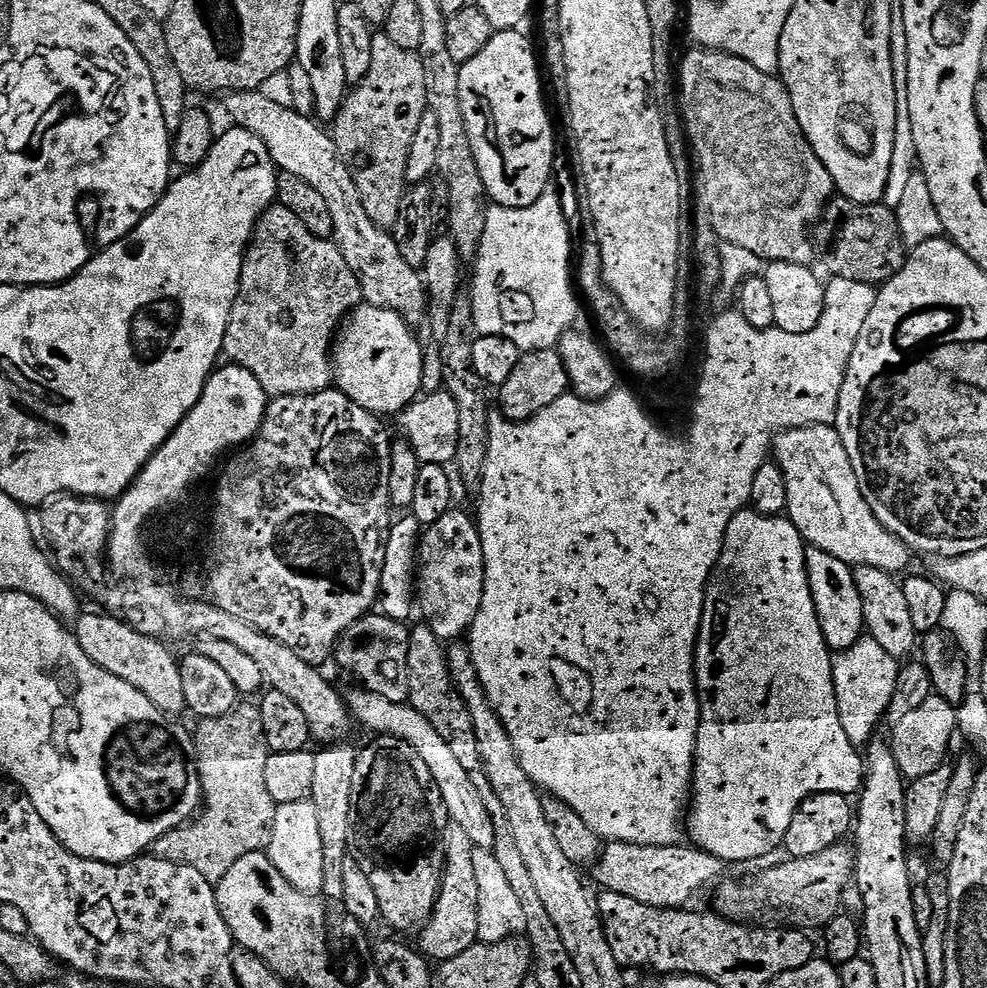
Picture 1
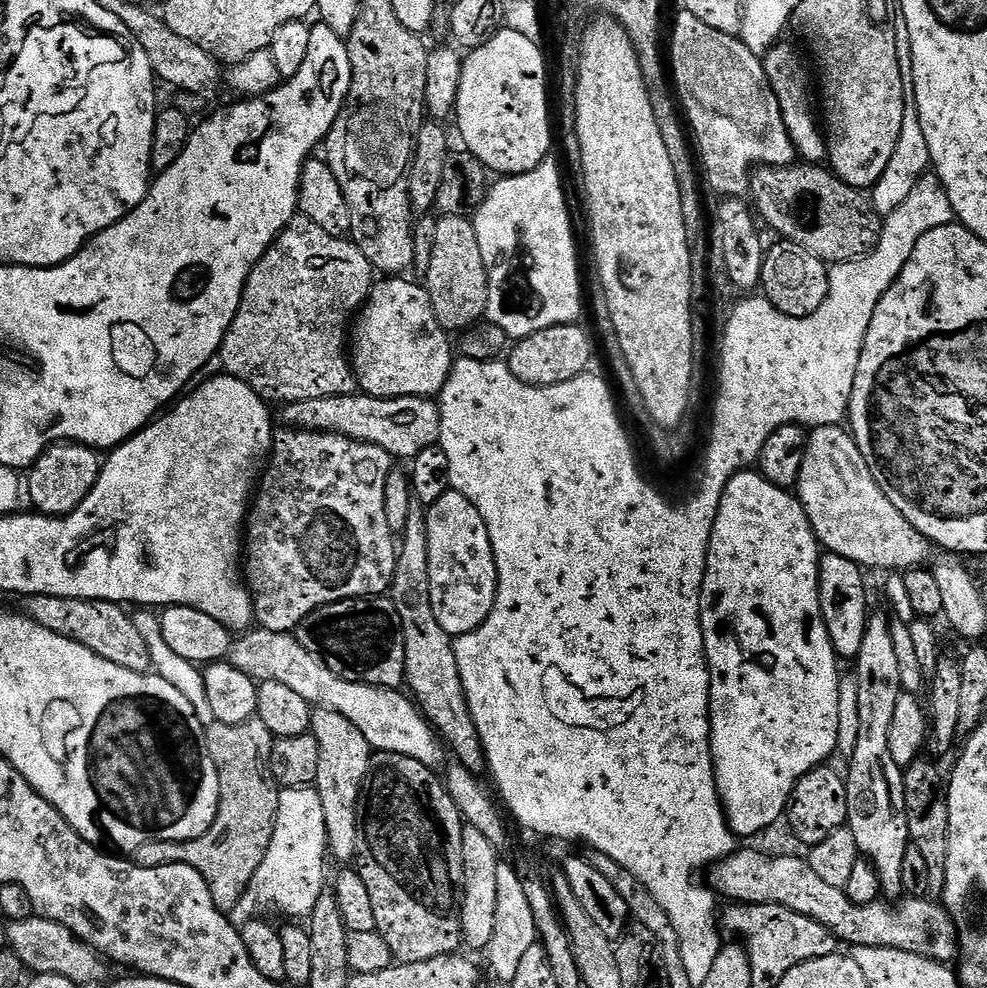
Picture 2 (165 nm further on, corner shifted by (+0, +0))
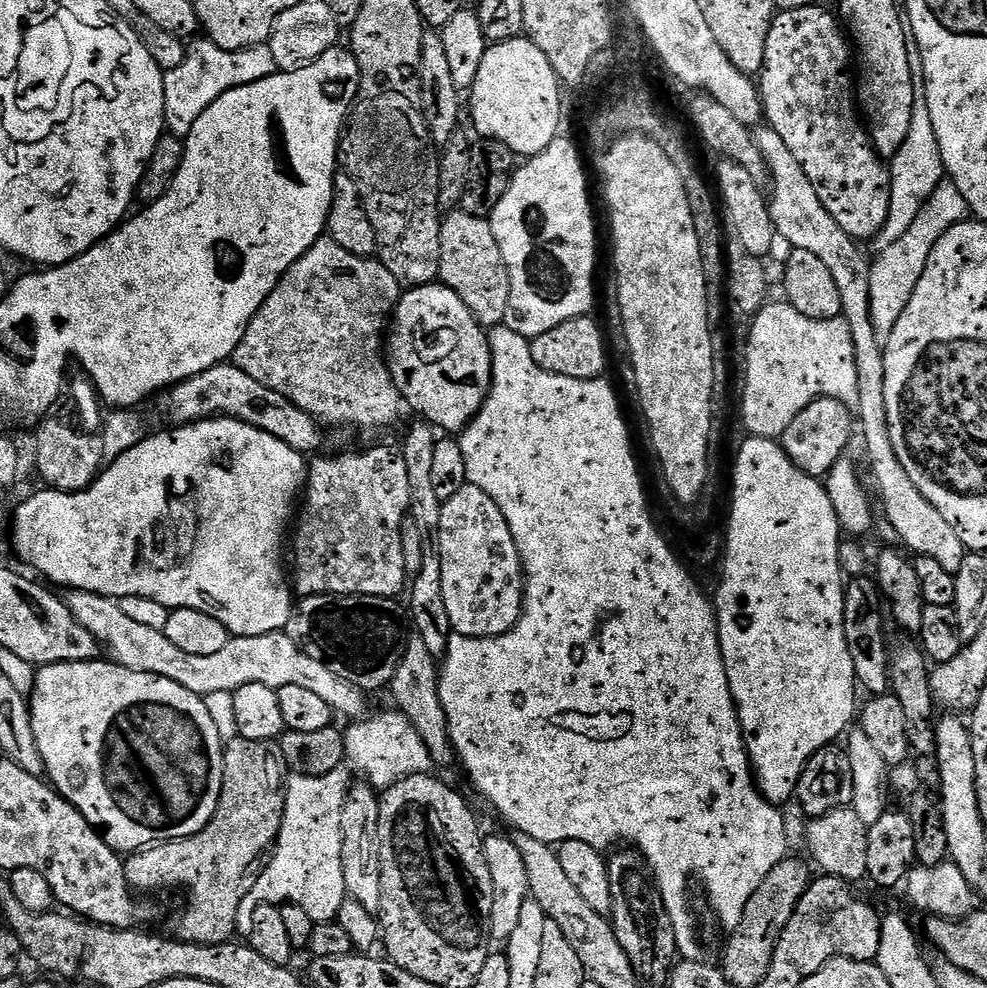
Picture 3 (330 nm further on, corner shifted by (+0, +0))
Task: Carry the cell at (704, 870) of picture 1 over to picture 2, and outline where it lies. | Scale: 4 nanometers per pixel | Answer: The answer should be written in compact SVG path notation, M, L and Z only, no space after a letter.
M737 851L731 858L715 865L711 869L710 887L717 897L728 899L736 904L773 904L788 908L791 912L802 914L806 918L816 920L827 928L837 941L848 943L852 948L897 948L899 952L911 952L914 956L922 956L926 960L934 960L938 964L951 965L960 951L960 939L956 937L956 927L948 909L929 899L909 899L909 904L901 906L897 912L891 912L884 902L868 904L863 908L848 897L847 891L834 889L829 883L822 882L818 874L808 865L807 859L799 860L796 856L780 856L775 860L772 856L763 856L760 852Z

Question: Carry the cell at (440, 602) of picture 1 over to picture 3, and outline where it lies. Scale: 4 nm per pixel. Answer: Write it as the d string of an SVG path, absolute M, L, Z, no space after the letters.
M464 484L454 498L443 501L441 521L434 533L435 544L442 566L442 602L446 606L449 629L457 636L474 638L501 636L509 632L524 608L524 567L514 534L510 534L510 526L506 518L502 518L502 510L498 510L494 498L490 498L486 490L478 490L478 486Z

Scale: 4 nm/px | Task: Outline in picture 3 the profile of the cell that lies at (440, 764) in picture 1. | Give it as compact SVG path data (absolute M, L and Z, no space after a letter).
M69 591L66 603L68 609L74 614L74 618L86 630L90 630L90 634L94 634L94 638L106 649L107 655L115 663L135 672L170 678L170 682L178 682L178 686L186 686L186 690L190 690L196 696L205 697L219 692L233 693L242 686L250 686L251 684L261 684L274 689L282 686L302 686L305 690L318 694L318 698L322 698L326 702L326 706L330 706L337 717L360 718L365 715L365 693L358 688L353 688L350 682L346 682L346 678L338 678L338 674L330 674L330 670L326 670L326 666L322 666L322 662L314 662L314 658L310 658L310 654L302 654L302 650L298 650L298 646L294 646L287 631L271 632L261 636L232 636L228 644L222 646L222 650L217 650L214 654L186 654L186 650L178 650L178 646L174 646L174 642L170 642L170 638L166 638L164 631L150 630L150 626L141 626L138 622L126 618L126 614L122 614L119 603L108 596L99 596L93 592Z

